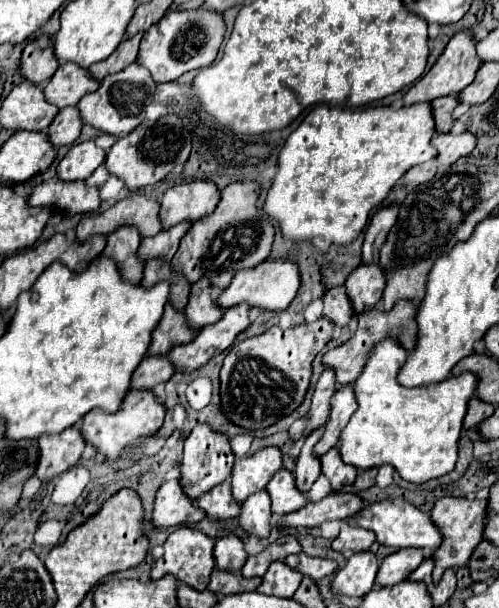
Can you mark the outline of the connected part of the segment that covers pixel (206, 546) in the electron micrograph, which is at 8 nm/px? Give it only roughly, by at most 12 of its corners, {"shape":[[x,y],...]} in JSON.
{"shape":[[175,529],[149,579],[173,575],[205,591],[215,541]]}

